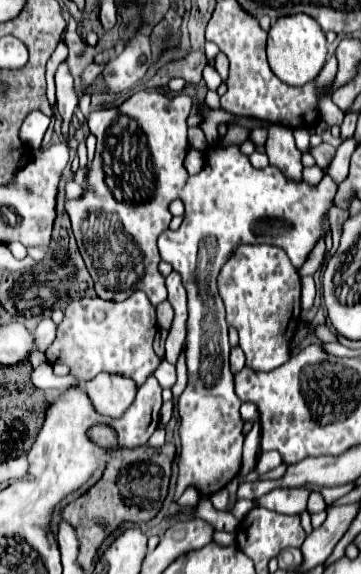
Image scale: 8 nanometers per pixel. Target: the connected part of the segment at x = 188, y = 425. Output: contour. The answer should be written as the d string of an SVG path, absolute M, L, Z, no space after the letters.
M207 146L203 150L203 168L199 174L189 176L183 190L179 192L181 202L185 204L183 224L179 230L165 230L159 236L159 254L161 260L173 266L179 272L181 282L187 290L187 306L189 306L189 322L187 322L187 374L189 384L185 392L177 400L177 412L181 418L179 424L179 438L181 438L181 454L177 460L177 488L173 500L189 488L195 486L197 492L205 498L213 496L221 488L225 488L241 470L241 454L243 454L243 418L239 414L241 400L235 394L233 374L229 370L229 338L227 338L227 322L225 322L225 308L215 292L215 274L227 262L227 256L235 252L241 244L273 244L287 252L291 264L301 268L307 260L309 252L317 244L317 240L327 234L329 222L325 222L325 212L331 208L337 184L325 176L317 186L307 186L305 182L295 184L287 180L277 168L267 166L257 170L251 166L249 158L241 154L239 146Z

